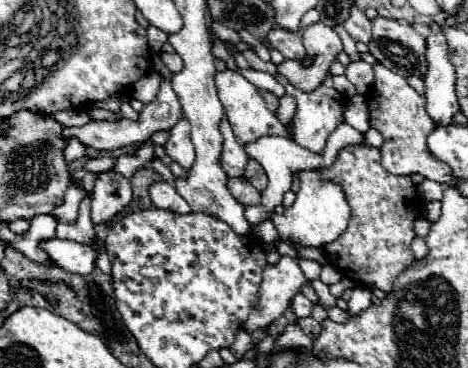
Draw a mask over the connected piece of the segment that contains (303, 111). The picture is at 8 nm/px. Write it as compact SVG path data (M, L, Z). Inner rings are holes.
M276 76L278 82L282 82L286 86L286 92L290 96L296 98L296 112L294 112L294 140L308 148L314 154L320 154L320 150L324 150L328 136L332 134L332 130L336 130L336 126L344 120L342 112L346 106L346 100L342 94L338 94L338 90L334 90L332 86L332 76L328 76L320 88L312 90L312 92L300 92L296 90L290 82L286 82L282 76Z

